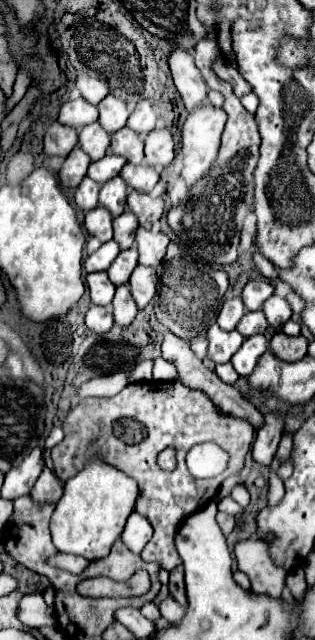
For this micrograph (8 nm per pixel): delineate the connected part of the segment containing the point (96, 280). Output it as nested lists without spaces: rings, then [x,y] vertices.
[[[98,271],[98,273],[90,273],[86,277],[88,289],[90,289],[90,297],[94,305],[110,305],[112,297],[114,297],[114,289],[116,285],[108,279],[106,271]]]

